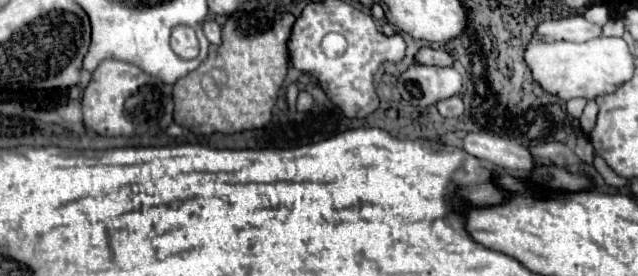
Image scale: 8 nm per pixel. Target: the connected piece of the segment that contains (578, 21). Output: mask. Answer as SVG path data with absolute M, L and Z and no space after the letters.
M583 16L549 20L539 26L539 34L547 40L569 40L569 42L587 42L591 38L601 36L603 28L587 22Z

